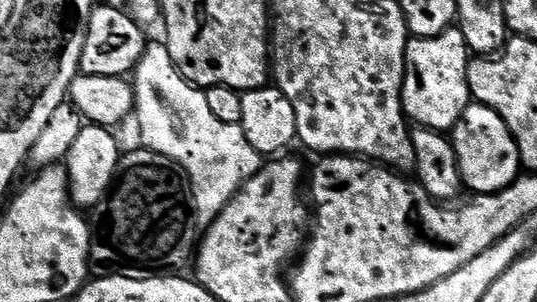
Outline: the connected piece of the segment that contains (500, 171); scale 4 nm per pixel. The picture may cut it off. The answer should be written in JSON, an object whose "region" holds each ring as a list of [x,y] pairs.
{"region":[[[471,103],[456,123],[450,139],[456,148],[456,167],[460,169],[460,179],[473,188],[476,194],[500,192],[516,181],[521,175],[520,151],[506,126],[495,110],[485,104]]]}

